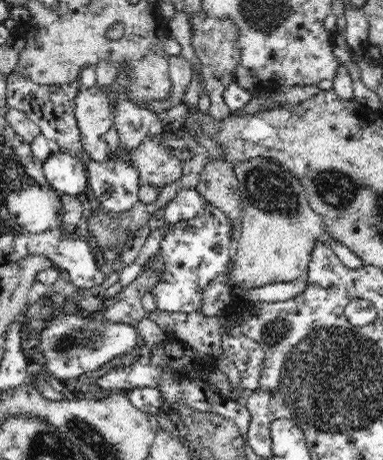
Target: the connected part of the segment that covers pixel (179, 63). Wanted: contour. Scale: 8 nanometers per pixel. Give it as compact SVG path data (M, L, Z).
M180 55L170 57L170 75L173 88L173 95L169 95L169 99L164 102L135 104L141 108L146 108L157 114L164 113L177 105L182 104L184 94L186 93L191 79L193 79L193 69L187 59Z

